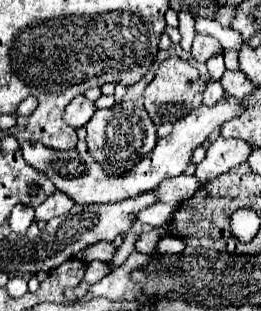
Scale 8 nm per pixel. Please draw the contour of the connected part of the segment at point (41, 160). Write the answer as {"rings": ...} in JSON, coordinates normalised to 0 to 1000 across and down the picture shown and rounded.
{"rings":[[[858,302],[858,315],[828,334],[828,341],[766,341],[759,354],[728,360],[728,373],[705,373],[697,386],[682,386],[667,399],[667,418],[651,437],[636,444],[605,444],[590,482],[552,502],[506,553],[490,553],[483,566],[460,566],[460,572],[437,572],[437,566],[414,566],[391,534],[337,495],[307,495],[299,482],[261,482],[261,489],[222,489],[222,482],[199,482],[199,476],[176,476],[169,463],[146,463],[146,457],[92,457],[77,476],[84,476],[84,495],[92,495],[92,514],[146,553],[161,553],[169,566],[184,566],[184,579],[207,585],[207,598],[245,617],[253,630],[268,630],[284,650],[299,656],[345,656],[345,650],[460,650],[460,643],[483,643],[483,637],[513,637],[544,617],[575,617],[590,611],[621,579],[636,572],[667,572],[667,566],[690,566],[713,534],[728,527],[728,508],[736,508],[736,489],[751,469],[782,463],[797,450],[797,437],[835,418],[866,386],[897,379],[912,360],[920,360],[920,328],[904,315],[881,315]]]}

